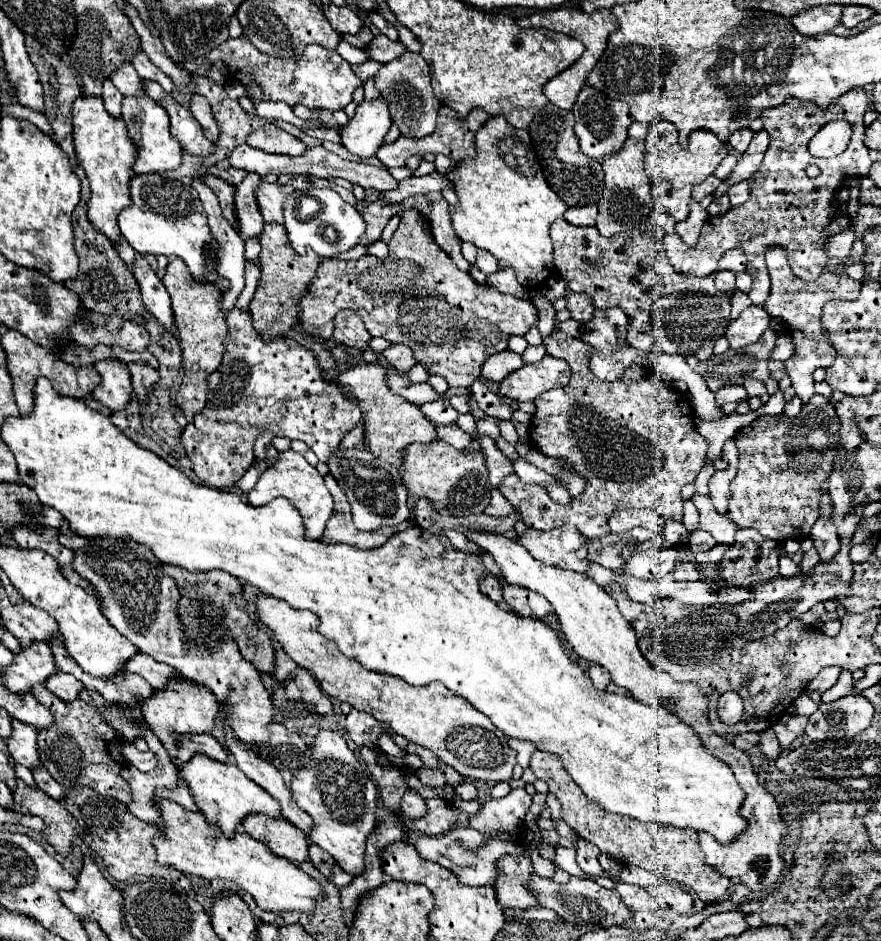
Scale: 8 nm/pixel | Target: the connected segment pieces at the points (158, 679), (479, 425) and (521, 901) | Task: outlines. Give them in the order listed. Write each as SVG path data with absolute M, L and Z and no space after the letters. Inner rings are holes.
M140 652L128 660L126 670L140 674L152 688L162 688L164 684L168 684L170 678L174 678L174 674L178 674L176 670L168 668L166 664L160 664L160 662L152 660L150 656L140 654Z
M484 418L484 420L476 420L476 432L472 434L472 440L480 440L482 436L490 436L490 438L496 438L500 436L500 430L498 430L498 420L496 418Z
M524 854L520 858L504 856L498 864L500 876L494 884L500 906L502 908L538 908L534 894L530 894L524 884L530 878L532 862L530 856Z

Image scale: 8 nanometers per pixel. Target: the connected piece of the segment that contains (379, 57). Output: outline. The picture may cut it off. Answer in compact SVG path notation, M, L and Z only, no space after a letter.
M380 34L380 36L374 36L372 42L368 46L364 46L364 52L368 54L370 60L376 60L380 64L386 64L390 62L392 58L400 56L404 52L404 44L402 42L392 42L388 36Z

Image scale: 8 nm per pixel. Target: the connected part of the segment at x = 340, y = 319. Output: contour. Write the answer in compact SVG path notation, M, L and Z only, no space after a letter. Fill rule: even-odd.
M340 310L336 314L332 342L344 344L350 348L358 348L358 350L366 350L368 340L370 340L370 334L368 334L364 322L360 320L360 316L356 312Z

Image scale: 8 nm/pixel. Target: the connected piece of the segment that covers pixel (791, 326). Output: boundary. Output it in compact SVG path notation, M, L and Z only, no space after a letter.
M782 246L766 252L766 266L768 266L768 272L772 278L772 288L770 288L770 296L766 298L762 308L770 314L770 318L780 318L782 322L786 322L786 326L790 330L794 354L786 360L786 374L790 376L792 386L794 386L796 394L802 398L802 402L808 402L816 394L814 378L812 378L814 370L828 368L828 366L832 366L832 360L834 360L832 346L826 340L826 334L822 332L822 324L820 324L822 306L834 298L842 298L842 300L858 298L862 281L826 272L814 282L804 282L794 276L794 272L790 270L790 266L786 262L788 260L786 260L786 252Z

